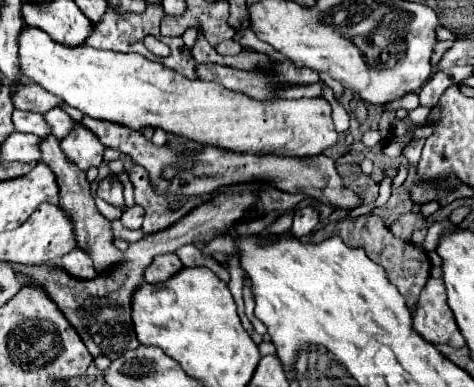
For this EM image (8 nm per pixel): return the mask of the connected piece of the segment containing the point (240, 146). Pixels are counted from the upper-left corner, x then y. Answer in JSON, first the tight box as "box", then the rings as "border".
{"box":[18,26,338,156],"border":[[[24,26],[18,36],[18,58],[20,58],[20,72],[30,78],[32,82],[40,84],[44,90],[60,96],[68,106],[78,108],[82,114],[98,120],[110,120],[134,130],[144,126],[162,128],[166,132],[186,136],[198,140],[202,144],[230,148],[234,152],[248,152],[248,154],[276,154],[276,156],[314,156],[322,154],[326,148],[334,146],[338,134],[332,126],[332,108],[330,102],[322,96],[318,98],[298,98],[298,100],[252,100],[242,92],[232,92],[222,88],[222,84],[202,82],[202,80],[188,80],[158,62],[150,62],[138,54],[124,54],[114,50],[96,50],[92,46],[80,48],[66,48],[66,44],[54,44],[42,28]]]}

